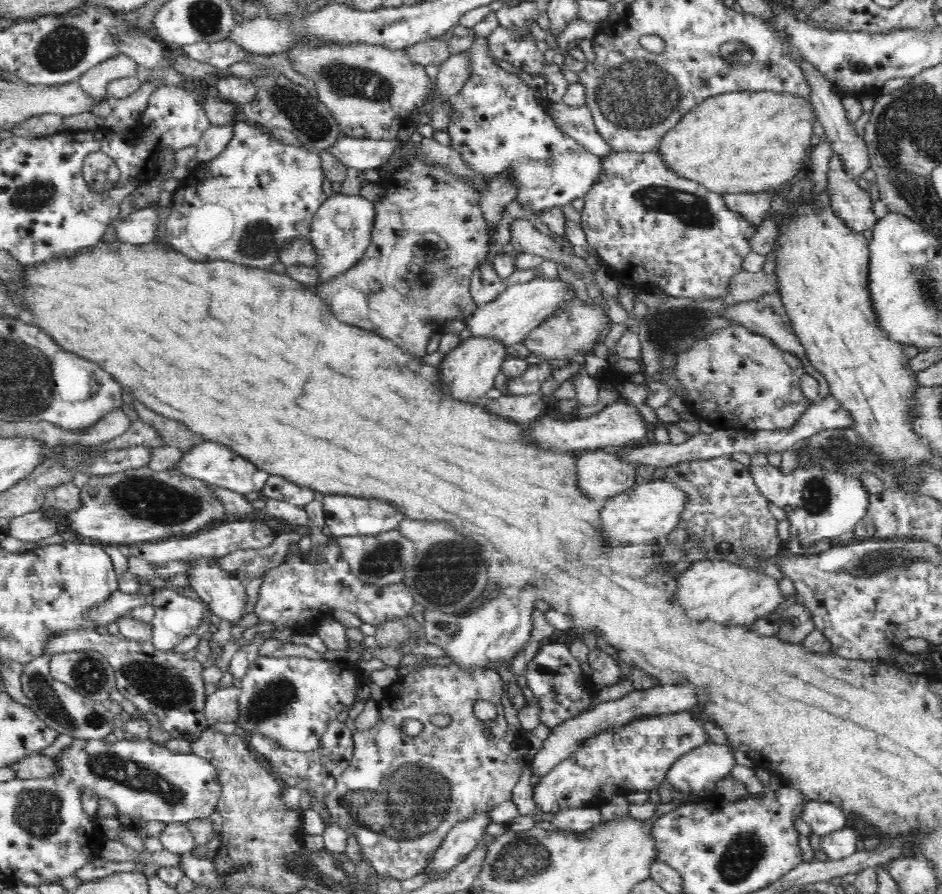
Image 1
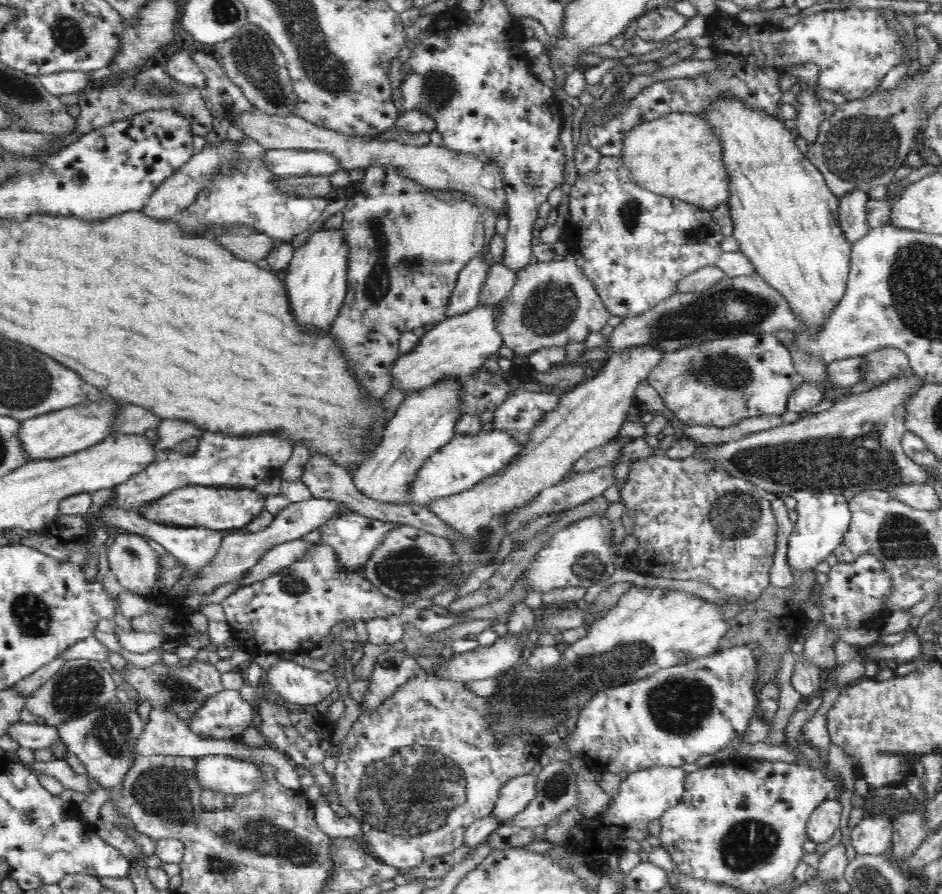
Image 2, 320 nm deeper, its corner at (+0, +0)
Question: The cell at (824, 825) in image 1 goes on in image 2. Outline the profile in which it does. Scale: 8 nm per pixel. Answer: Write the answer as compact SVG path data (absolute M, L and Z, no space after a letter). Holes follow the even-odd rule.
M838 799L823 801L809 819L808 840L816 844L823 844L831 840L833 834L839 829L842 810L842 804Z

